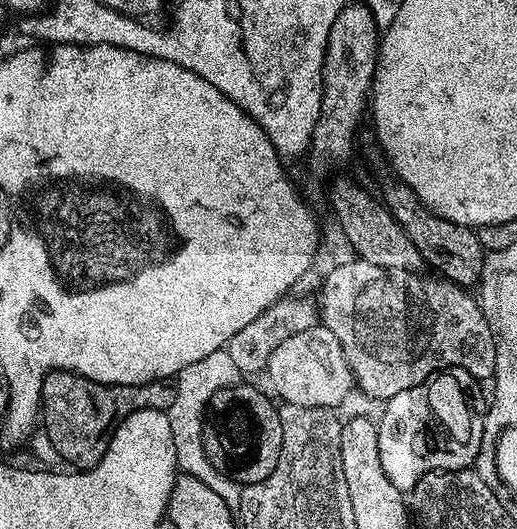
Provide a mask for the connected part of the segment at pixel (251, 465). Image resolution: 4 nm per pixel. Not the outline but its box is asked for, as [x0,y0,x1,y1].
[203,382,281,486]

